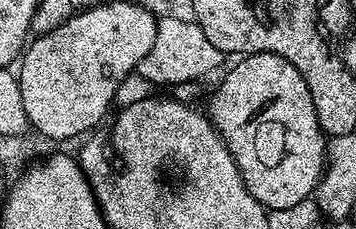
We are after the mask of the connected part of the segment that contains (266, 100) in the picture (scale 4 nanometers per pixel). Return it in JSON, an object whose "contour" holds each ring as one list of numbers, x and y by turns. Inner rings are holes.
{"contour":[[250,53,238,61,241,62,222,79,221,86,214,91,207,113,213,128,224,141,225,148,233,156,250,195,266,210,284,211,314,196,321,175,325,172,327,138,319,127,315,103,311,103,311,91,307,91,303,75,299,75,299,71,295,71,287,59,274,53]]}

